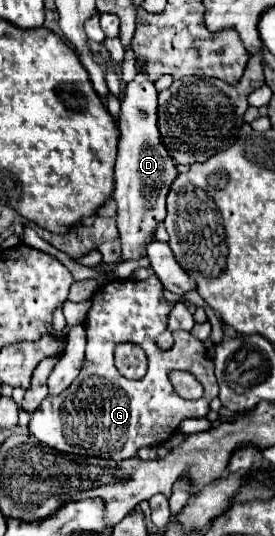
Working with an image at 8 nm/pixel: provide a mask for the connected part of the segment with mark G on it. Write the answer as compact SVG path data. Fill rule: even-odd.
M158 276L146 280L110 280L100 286L84 320L88 332L84 366L62 394L44 398L32 414L30 432L40 442L60 452L126 460L134 458L142 446L166 442L182 420L206 416L210 412L210 400L218 396L218 382L204 344L188 332L174 332L176 344L168 352L162 352L154 344L154 338L168 328L172 308L174 304L166 302L164 286ZM120 342L134 342L146 352L148 372L142 380L128 380L116 370L114 348ZM172 370L184 370L198 378L204 386L204 396L200 400L180 398L168 378Z

